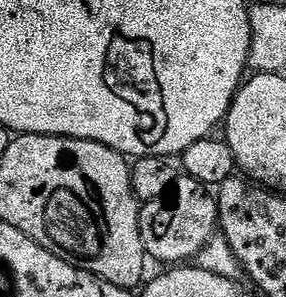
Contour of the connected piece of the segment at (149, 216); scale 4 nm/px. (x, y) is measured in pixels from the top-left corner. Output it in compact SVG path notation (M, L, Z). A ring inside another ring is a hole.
M185 177L179 178L174 188L164 197L145 204L140 211L140 233L146 246L146 254L151 260L159 259L162 265L186 265L197 260L198 254L215 238L218 226L217 198L202 183Z

